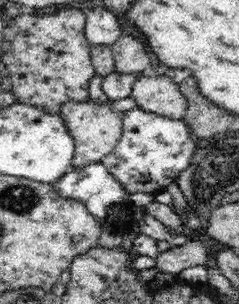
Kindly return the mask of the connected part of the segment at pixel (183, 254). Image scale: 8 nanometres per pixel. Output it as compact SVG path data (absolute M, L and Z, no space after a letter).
M191 237L183 246L174 247L168 252L158 254L155 258L156 268L160 272L179 275L184 268L209 267L213 264L212 254L214 254L214 249L211 246L207 246L196 237Z

